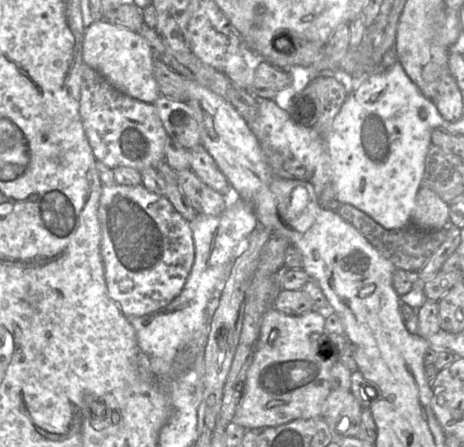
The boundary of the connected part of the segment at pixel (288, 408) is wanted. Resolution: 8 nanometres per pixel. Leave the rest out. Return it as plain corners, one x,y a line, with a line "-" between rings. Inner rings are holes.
272,307
264,314
253,360
247,371
243,394
232,419
233,423
246,430
263,429
286,424
296,419
322,416
323,405
332,390
330,370
336,364
335,362
326,363
315,349
315,340
325,332
325,313
314,308
302,315
287,315
-
273,329
278,330
279,336
273,344
270,344
268,337

